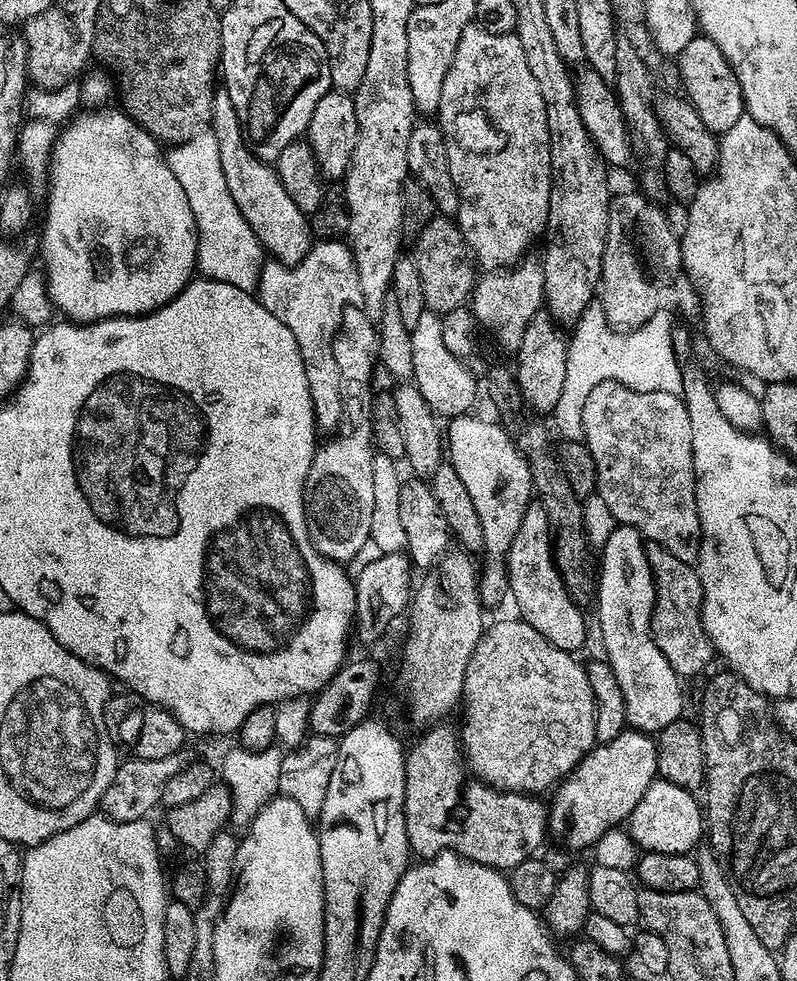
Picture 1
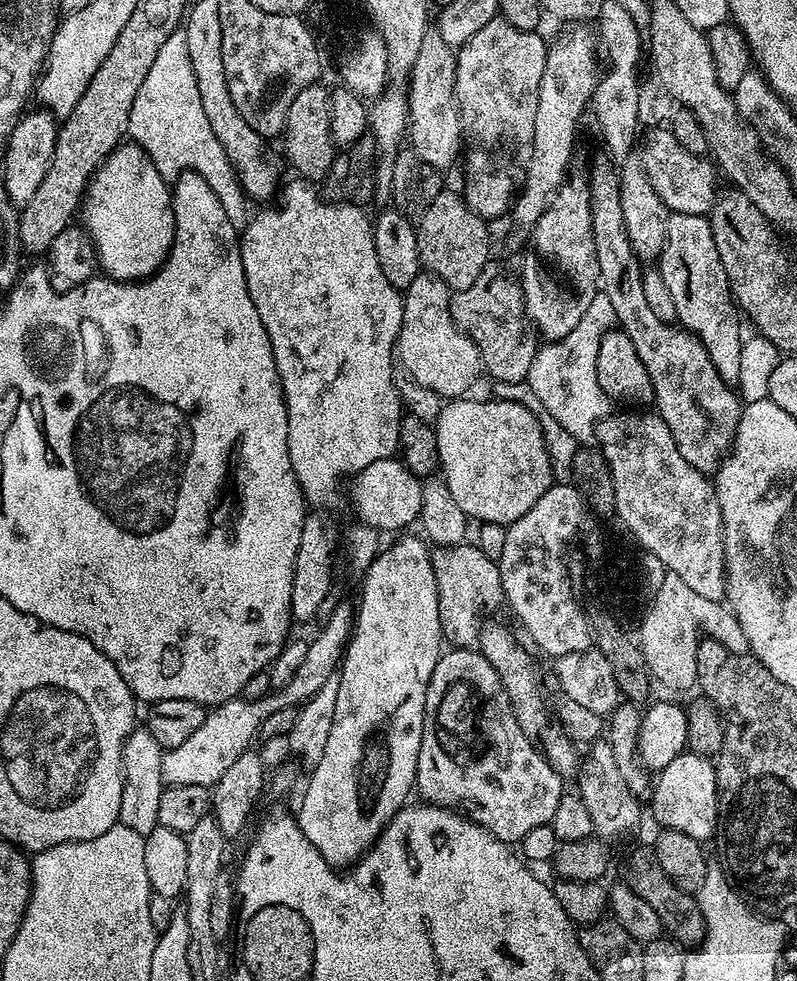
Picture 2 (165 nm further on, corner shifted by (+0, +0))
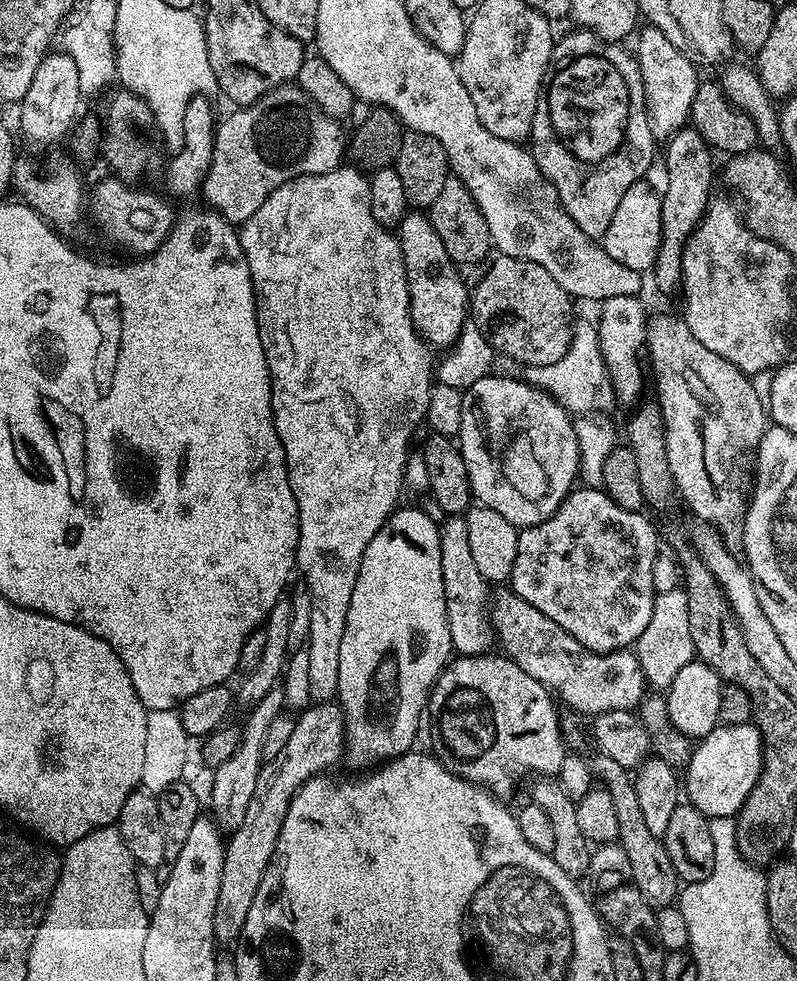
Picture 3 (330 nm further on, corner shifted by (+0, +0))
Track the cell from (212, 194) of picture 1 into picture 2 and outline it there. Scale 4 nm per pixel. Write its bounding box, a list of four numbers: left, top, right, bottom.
[127,30,246,218]

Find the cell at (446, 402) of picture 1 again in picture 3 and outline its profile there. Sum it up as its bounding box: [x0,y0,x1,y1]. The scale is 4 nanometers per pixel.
[398,210,470,350]

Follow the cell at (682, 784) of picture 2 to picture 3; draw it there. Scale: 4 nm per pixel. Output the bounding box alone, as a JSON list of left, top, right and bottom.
[682,723,763,818]

